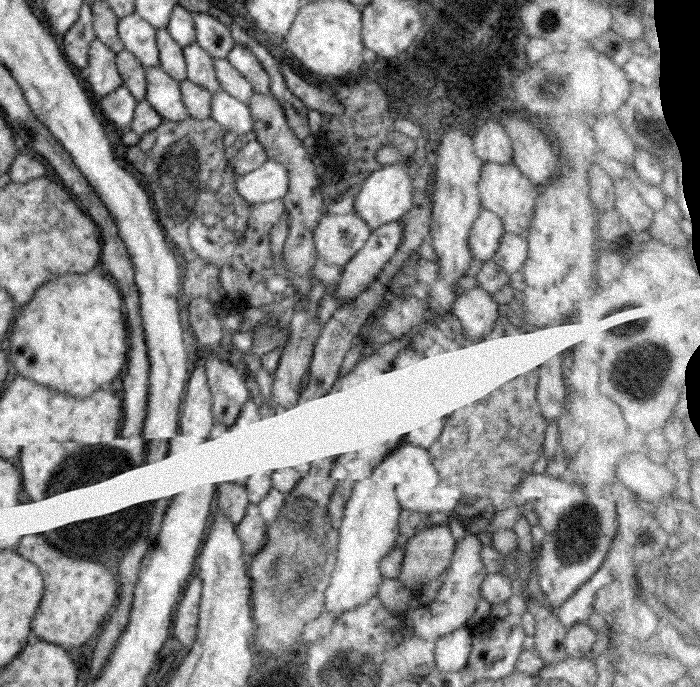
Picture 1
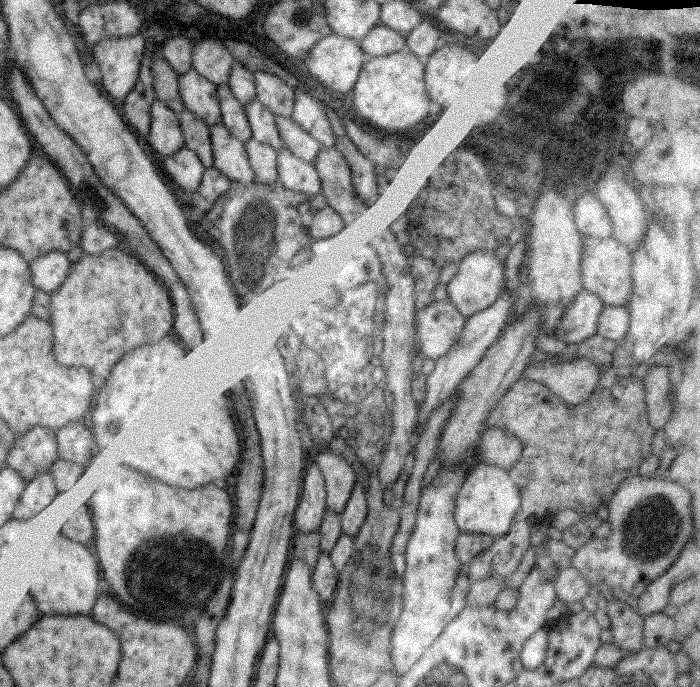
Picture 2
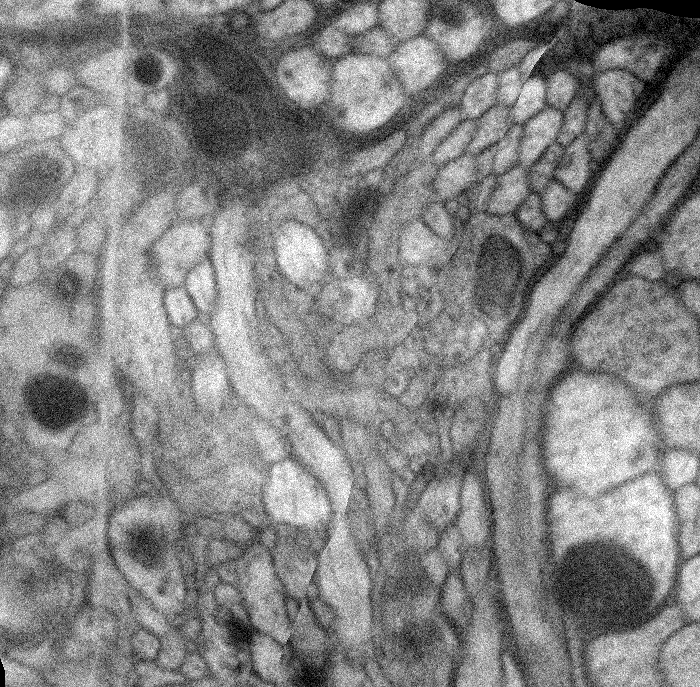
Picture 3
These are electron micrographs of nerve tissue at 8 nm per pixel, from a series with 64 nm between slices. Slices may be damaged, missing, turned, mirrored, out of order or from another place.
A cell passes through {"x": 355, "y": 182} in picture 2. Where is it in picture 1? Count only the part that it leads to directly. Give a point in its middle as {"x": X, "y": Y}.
{"x": 296, "y": 112}

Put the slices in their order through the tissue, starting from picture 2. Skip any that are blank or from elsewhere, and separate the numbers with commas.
2, 1, 3

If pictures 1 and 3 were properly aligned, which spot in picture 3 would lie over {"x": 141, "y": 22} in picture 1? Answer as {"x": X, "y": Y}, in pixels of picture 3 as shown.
{"x": 541, "y": 115}

